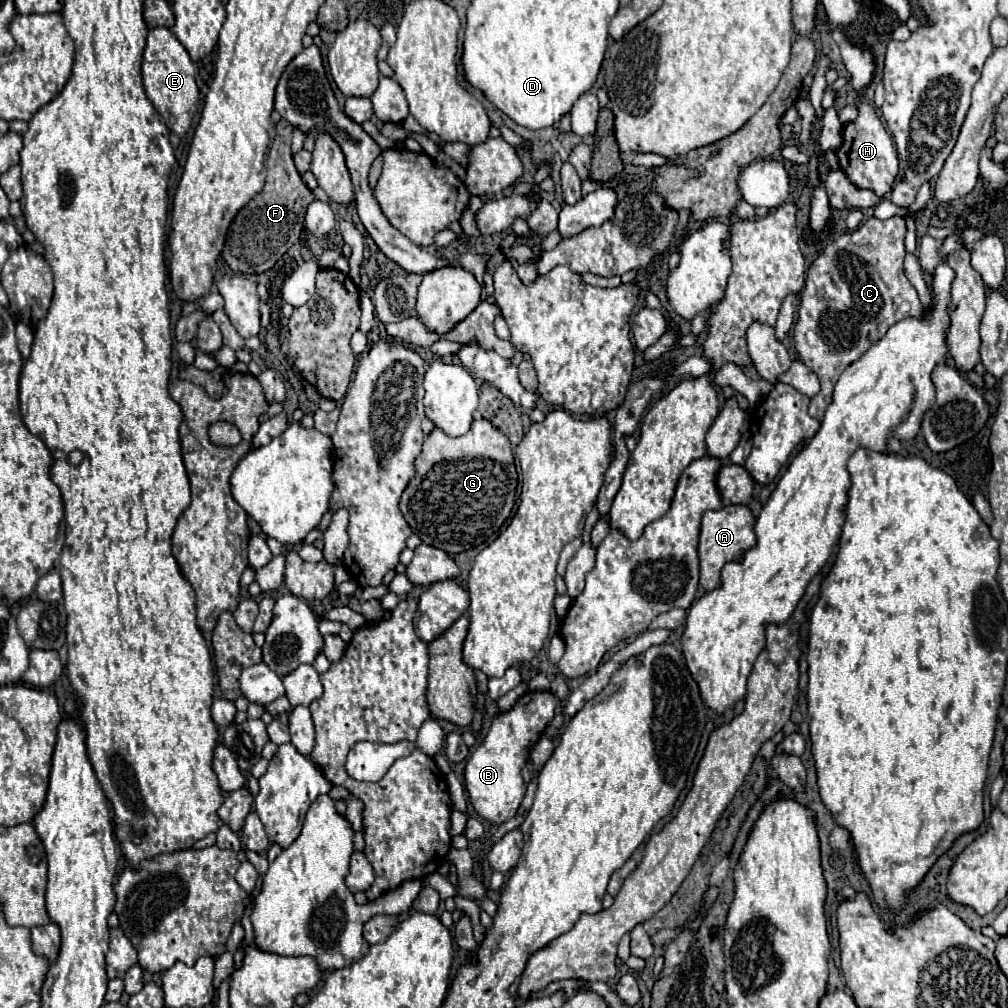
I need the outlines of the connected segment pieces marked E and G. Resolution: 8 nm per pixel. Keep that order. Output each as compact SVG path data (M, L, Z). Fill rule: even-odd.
M153 27L149 31L147 47L143 53L143 87L157 113L163 117L167 129L179 137L187 133L198 110L199 89L195 83L197 73L197 65L187 55L187 49L175 39L171 29Z
M475 419L471 429L461 437L449 437L441 429L433 429L423 443L421 455L415 459L415 477L409 481L401 495L401 513L413 533L431 547L447 551L449 555L463 553L467 549L485 545L497 535L503 523L509 519L515 505L517 471L511 455L509 439L493 427L487 419Z

